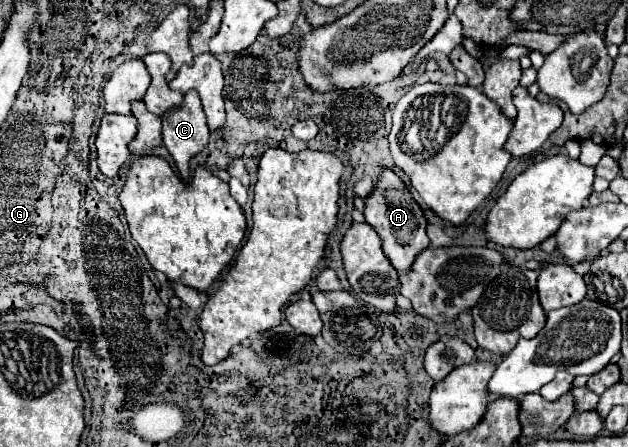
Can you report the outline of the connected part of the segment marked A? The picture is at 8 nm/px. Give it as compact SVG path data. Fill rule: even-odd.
M385 169L379 177L379 185L377 189L367 197L365 201L365 211L363 211L367 223L377 231L377 235L381 237L381 245L383 245L383 253L385 257L391 261L391 265L397 269L399 275L409 273L409 267L413 265L415 257L429 247L429 239L425 233L425 217L421 213L421 207L415 203L415 199L411 197L411 193L405 189L405 185L401 183L401 179Z

